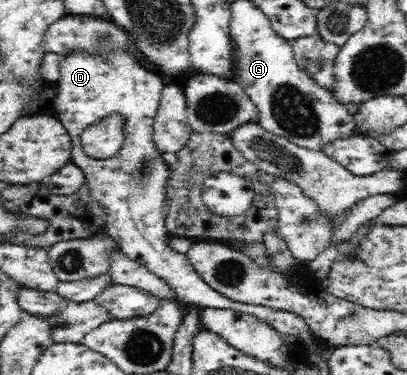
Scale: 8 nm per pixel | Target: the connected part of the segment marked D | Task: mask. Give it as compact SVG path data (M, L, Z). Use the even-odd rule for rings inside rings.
M72 53L70 56L62 58L58 83L60 92L54 97L54 109L59 114L59 121L66 127L70 138L72 138L72 143L74 144L73 163L90 178L90 183L88 184L91 185L92 194L107 209L108 226L106 231L120 243L123 253L134 261L138 261L150 268L156 275L168 280L172 288L178 292L181 304L196 304L201 308L234 308L250 312L260 319L266 320L274 329L283 333L284 337L287 337L293 344L305 347L310 342L319 352L321 345L311 341L312 332L303 315L288 310L274 309L268 305L245 304L226 297L223 293L212 289L200 277L200 274L193 268L187 254L178 253L170 247L170 235L165 227L164 199L164 184L169 173L166 170L167 164L161 159L161 153L154 148L152 141L153 124L167 84L166 81L162 81L156 73L149 72L140 65L135 65L131 61L131 57L128 57L125 53L118 53L110 60L104 61L97 57ZM110 116L120 117L120 120L124 122L121 131L121 136L123 137L121 149L116 155L102 160L91 157L83 149L81 137L92 125L100 124Z

